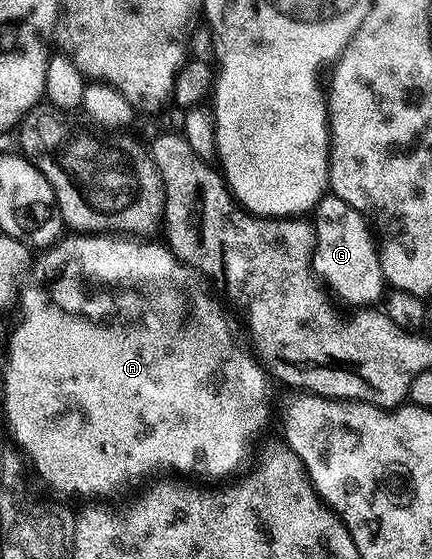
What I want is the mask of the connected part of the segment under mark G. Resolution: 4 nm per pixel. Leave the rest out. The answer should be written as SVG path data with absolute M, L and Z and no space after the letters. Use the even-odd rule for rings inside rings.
M325 194L313 209L313 227L315 229L315 247L313 249L313 267L324 285L336 297L348 300L351 306L371 306L375 299L385 292L385 281L379 250L373 229L367 219L349 202L333 194Z

